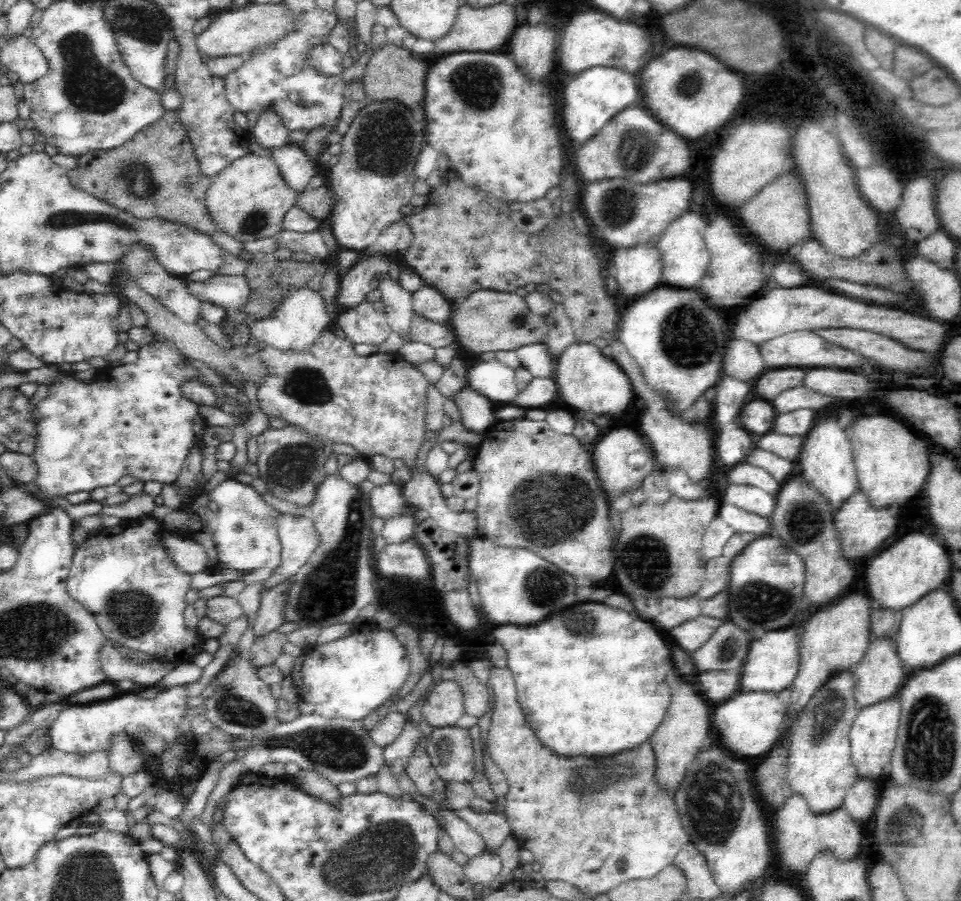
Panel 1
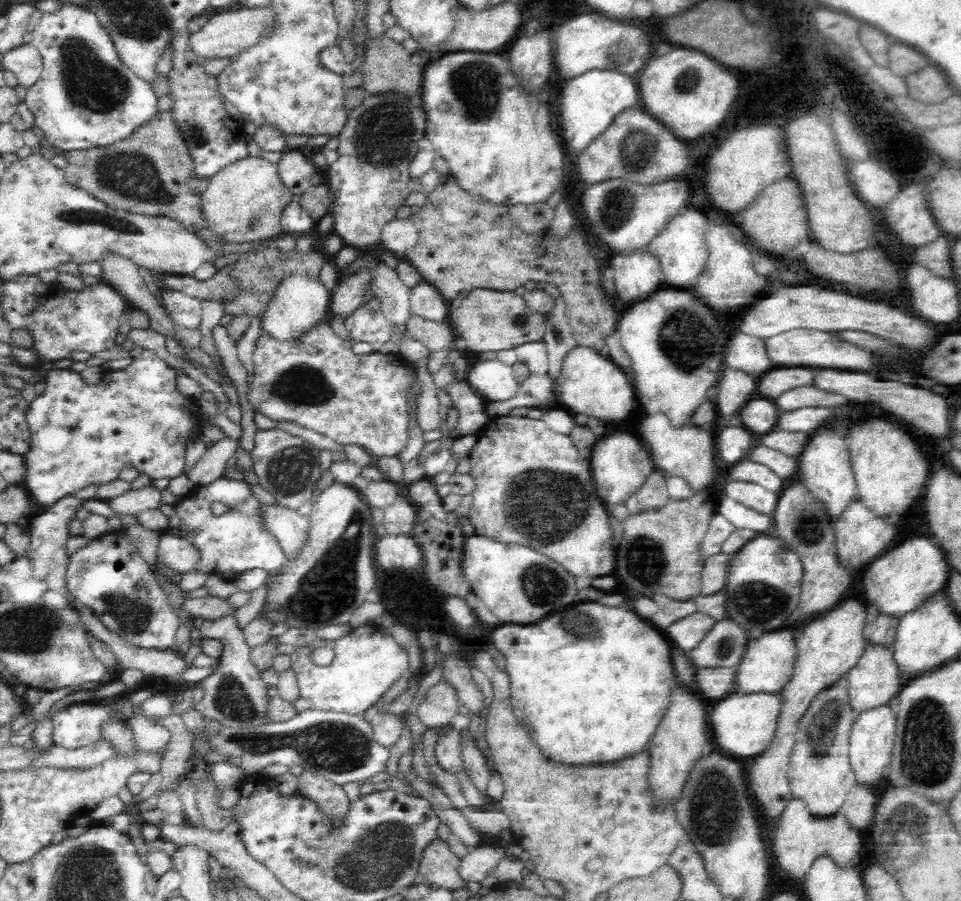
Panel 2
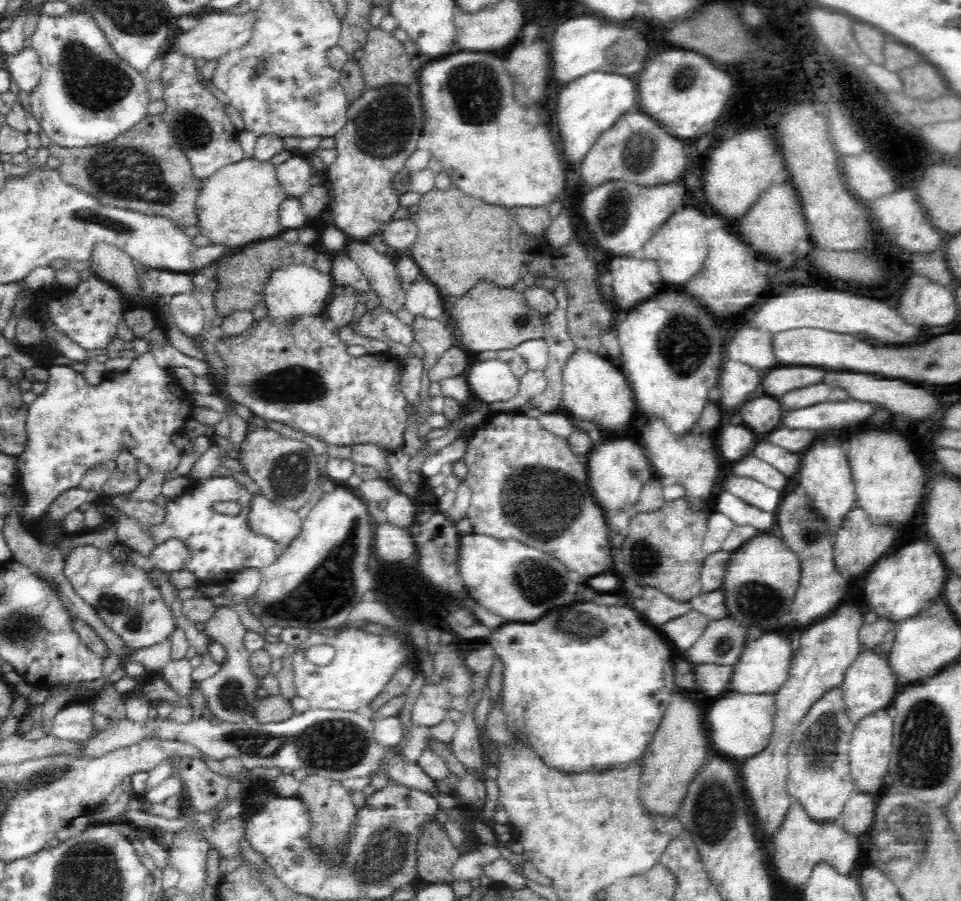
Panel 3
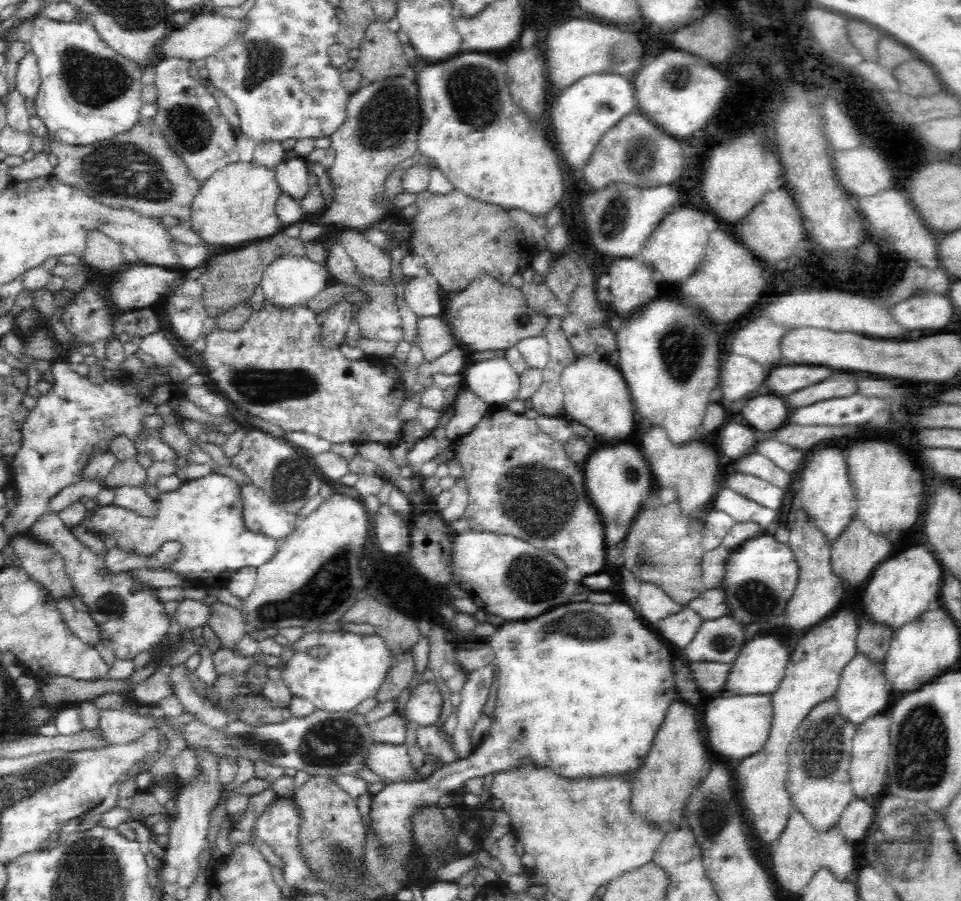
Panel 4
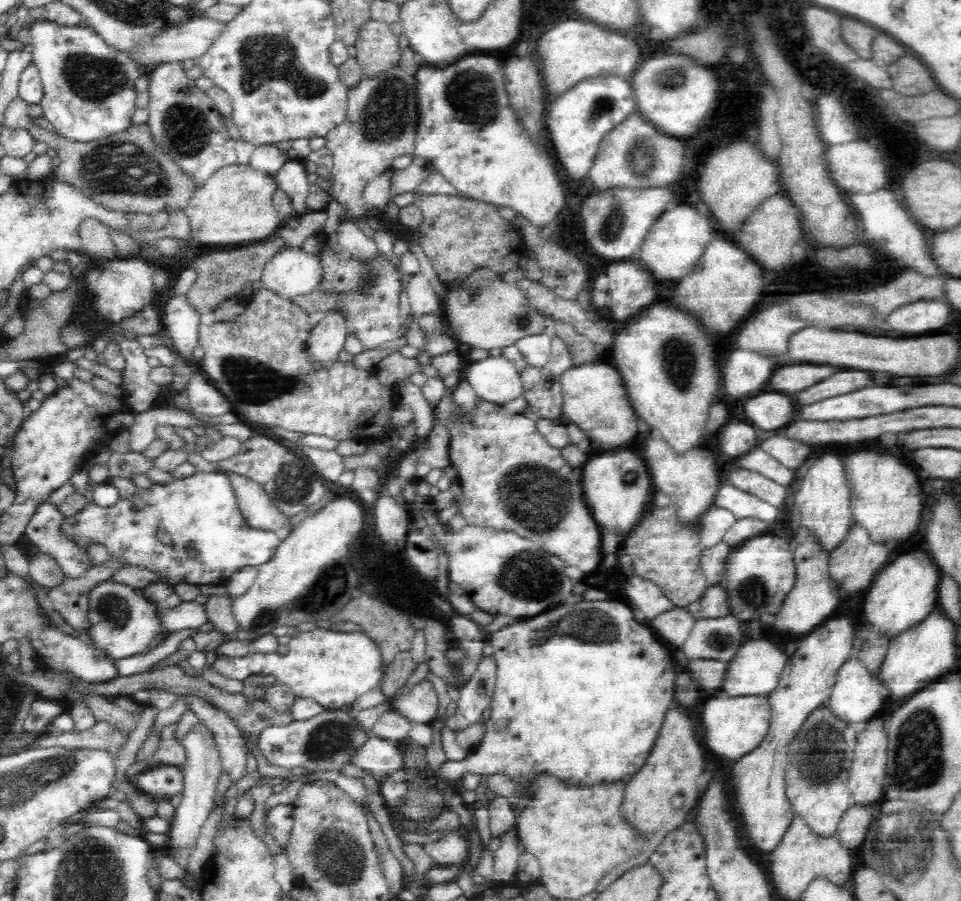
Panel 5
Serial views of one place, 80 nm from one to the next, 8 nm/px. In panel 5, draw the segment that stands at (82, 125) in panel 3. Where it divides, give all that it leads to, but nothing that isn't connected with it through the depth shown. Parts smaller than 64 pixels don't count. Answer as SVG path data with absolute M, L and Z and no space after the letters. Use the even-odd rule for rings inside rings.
M45 19L29 24L33 64L38 67L44 89L44 98L40 102L43 117L54 126L57 134L65 140L80 142L93 141L109 134L126 130L132 125L132 117L136 110L137 96L134 82L145 71L129 56L113 50L91 27L60 26Z

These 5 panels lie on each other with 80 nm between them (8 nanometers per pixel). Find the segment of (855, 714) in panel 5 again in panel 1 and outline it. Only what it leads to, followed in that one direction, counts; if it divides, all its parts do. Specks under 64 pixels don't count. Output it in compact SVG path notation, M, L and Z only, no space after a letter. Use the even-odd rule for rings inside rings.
M876 636L872 637L862 660L853 668L855 678L854 694L858 710L864 706L874 705L876 702L886 700L886 698L897 695L902 684L906 682L909 672L899 660L898 651L895 645L895 637Z

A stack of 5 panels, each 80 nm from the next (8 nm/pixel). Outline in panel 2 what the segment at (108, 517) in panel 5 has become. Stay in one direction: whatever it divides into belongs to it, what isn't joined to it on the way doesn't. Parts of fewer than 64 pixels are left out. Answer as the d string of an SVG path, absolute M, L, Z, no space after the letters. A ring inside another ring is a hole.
M220 477L207 485L195 485L174 508L174 516L169 520L168 534L186 539L200 550L200 559L195 566L200 572L216 574L223 579L232 580L234 576L252 570L263 568L272 573L280 569L286 562L284 551L277 538L270 533L261 518L262 504L252 492L251 485L245 480L233 480ZM213 502L222 502L228 507L226 513L240 510L240 518L216 518L210 512Z

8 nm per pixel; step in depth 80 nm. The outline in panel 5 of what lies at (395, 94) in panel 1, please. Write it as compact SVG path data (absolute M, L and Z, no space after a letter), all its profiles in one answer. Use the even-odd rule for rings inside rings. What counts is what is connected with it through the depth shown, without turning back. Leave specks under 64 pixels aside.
M369 19L358 28L352 54L362 65L363 75L377 75L401 60L399 38L384 21Z

